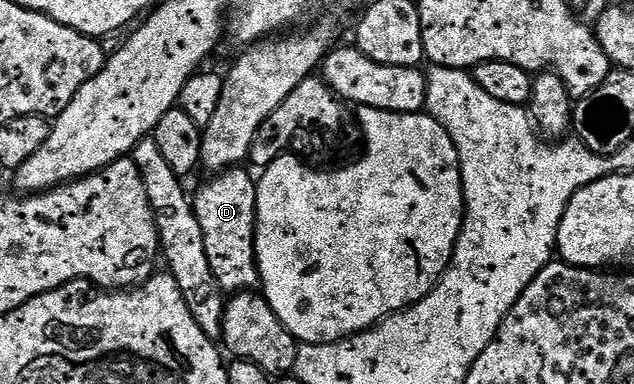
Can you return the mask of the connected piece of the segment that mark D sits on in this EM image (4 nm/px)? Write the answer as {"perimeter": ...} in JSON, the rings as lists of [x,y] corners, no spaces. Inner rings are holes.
{"perimeter":[[[238,166],[220,172],[193,195],[197,221],[201,221],[201,233],[205,237],[205,253],[209,256],[213,277],[217,277],[217,285],[221,285],[224,293],[254,292],[260,286],[255,248],[259,185],[250,170],[243,170]]]}

